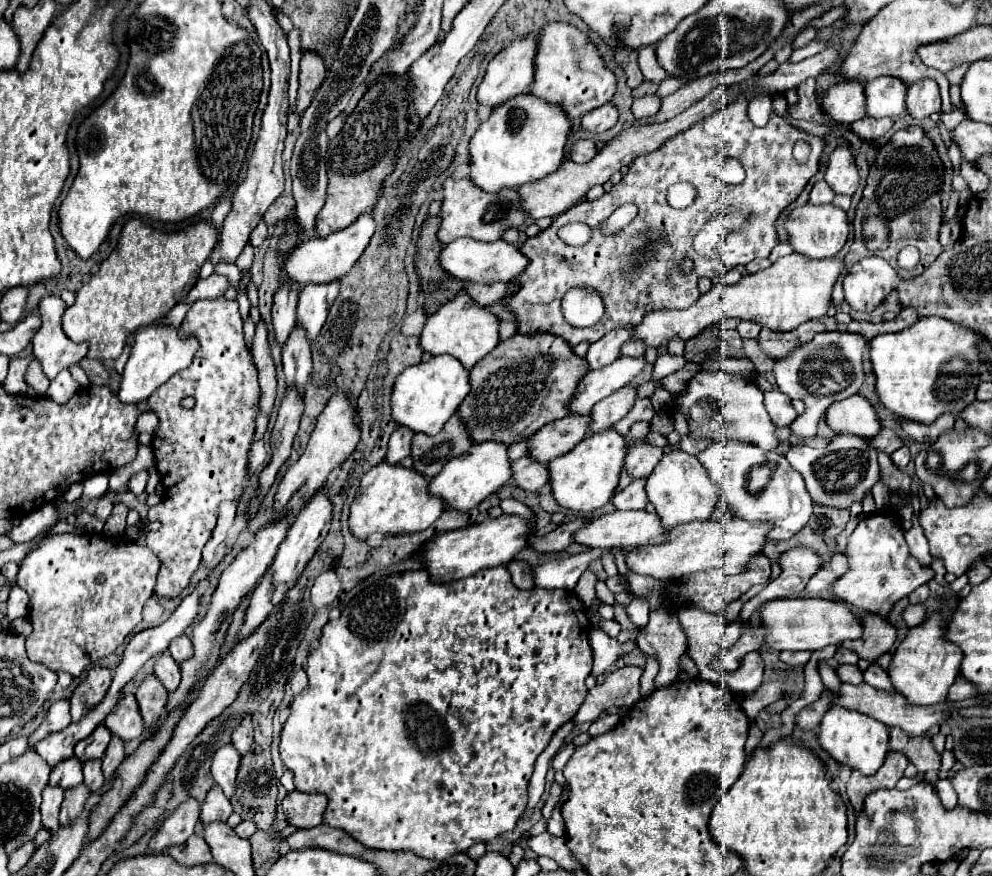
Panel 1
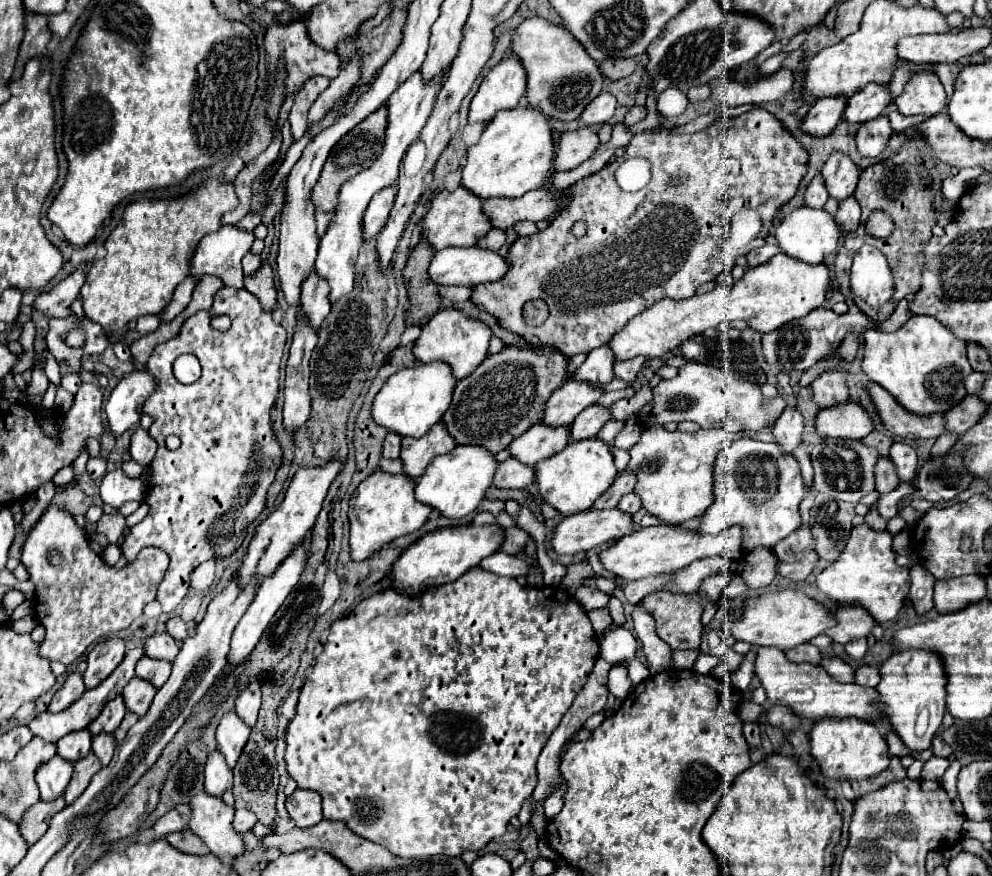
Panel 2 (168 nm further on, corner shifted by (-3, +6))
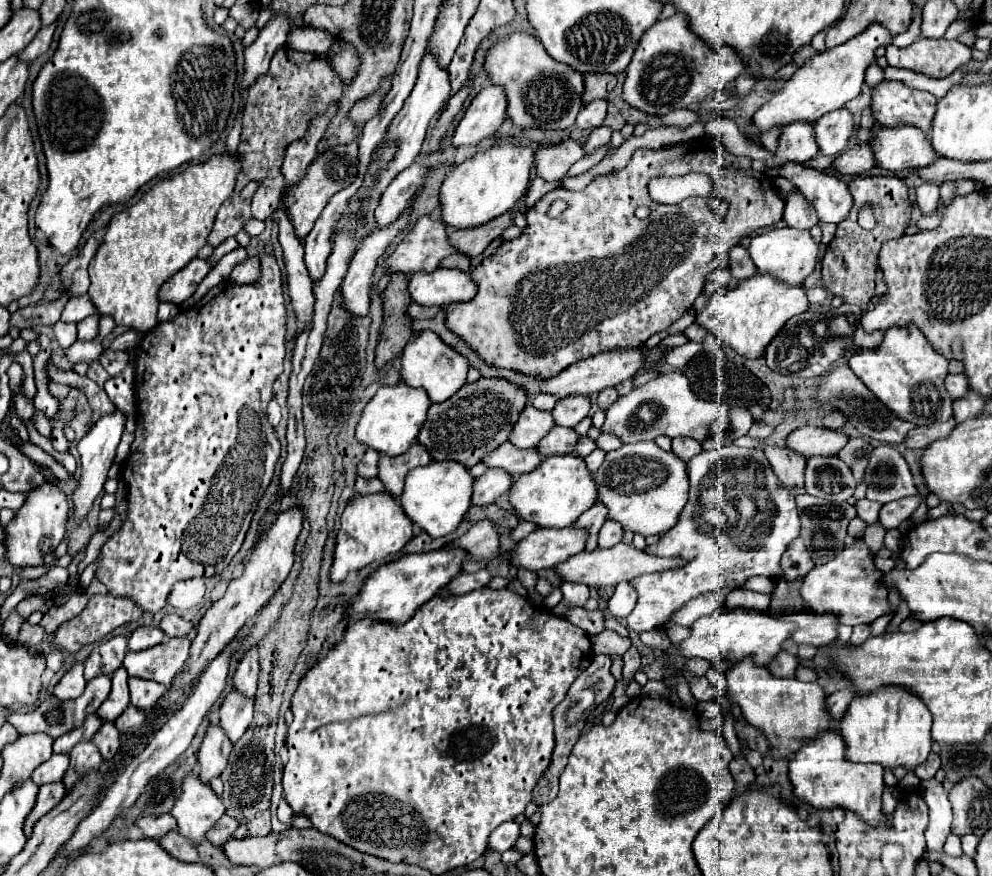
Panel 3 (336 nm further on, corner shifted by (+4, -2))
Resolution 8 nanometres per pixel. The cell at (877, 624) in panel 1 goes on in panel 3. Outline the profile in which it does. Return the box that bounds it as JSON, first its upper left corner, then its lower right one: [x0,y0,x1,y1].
[783,613,837,647]

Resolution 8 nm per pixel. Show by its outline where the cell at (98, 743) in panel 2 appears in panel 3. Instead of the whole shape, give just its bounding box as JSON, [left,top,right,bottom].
[93,721,121,759]

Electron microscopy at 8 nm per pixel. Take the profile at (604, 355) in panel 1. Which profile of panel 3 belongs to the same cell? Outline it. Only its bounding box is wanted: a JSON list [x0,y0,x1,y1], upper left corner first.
[551,397,591,427]

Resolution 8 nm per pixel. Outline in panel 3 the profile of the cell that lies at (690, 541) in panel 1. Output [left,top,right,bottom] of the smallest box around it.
[555,543,683,587]

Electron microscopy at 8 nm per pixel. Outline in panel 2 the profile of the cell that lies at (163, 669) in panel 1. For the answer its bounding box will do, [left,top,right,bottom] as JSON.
[144,633,180,663]

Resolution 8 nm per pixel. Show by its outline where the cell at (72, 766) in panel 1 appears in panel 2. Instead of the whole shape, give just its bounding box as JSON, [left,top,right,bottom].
[56,729,92,763]

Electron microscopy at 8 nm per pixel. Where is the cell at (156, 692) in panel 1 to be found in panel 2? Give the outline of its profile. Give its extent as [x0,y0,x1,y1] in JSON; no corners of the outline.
[136,657,172,689]

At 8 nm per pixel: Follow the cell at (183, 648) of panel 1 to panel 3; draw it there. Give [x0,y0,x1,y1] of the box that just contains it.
[161,615,193,637]

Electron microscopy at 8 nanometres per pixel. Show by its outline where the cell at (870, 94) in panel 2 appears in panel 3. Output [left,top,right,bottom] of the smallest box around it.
[815,107,853,155]

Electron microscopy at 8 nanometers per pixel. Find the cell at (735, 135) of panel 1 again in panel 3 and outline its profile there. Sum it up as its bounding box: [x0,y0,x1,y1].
[445,137,785,379]

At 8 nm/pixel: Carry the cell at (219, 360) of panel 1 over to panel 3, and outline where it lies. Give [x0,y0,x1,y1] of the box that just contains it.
[95,255,287,613]

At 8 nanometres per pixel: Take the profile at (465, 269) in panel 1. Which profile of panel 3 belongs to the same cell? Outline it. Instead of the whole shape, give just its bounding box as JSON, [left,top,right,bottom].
[409,269,475,307]

